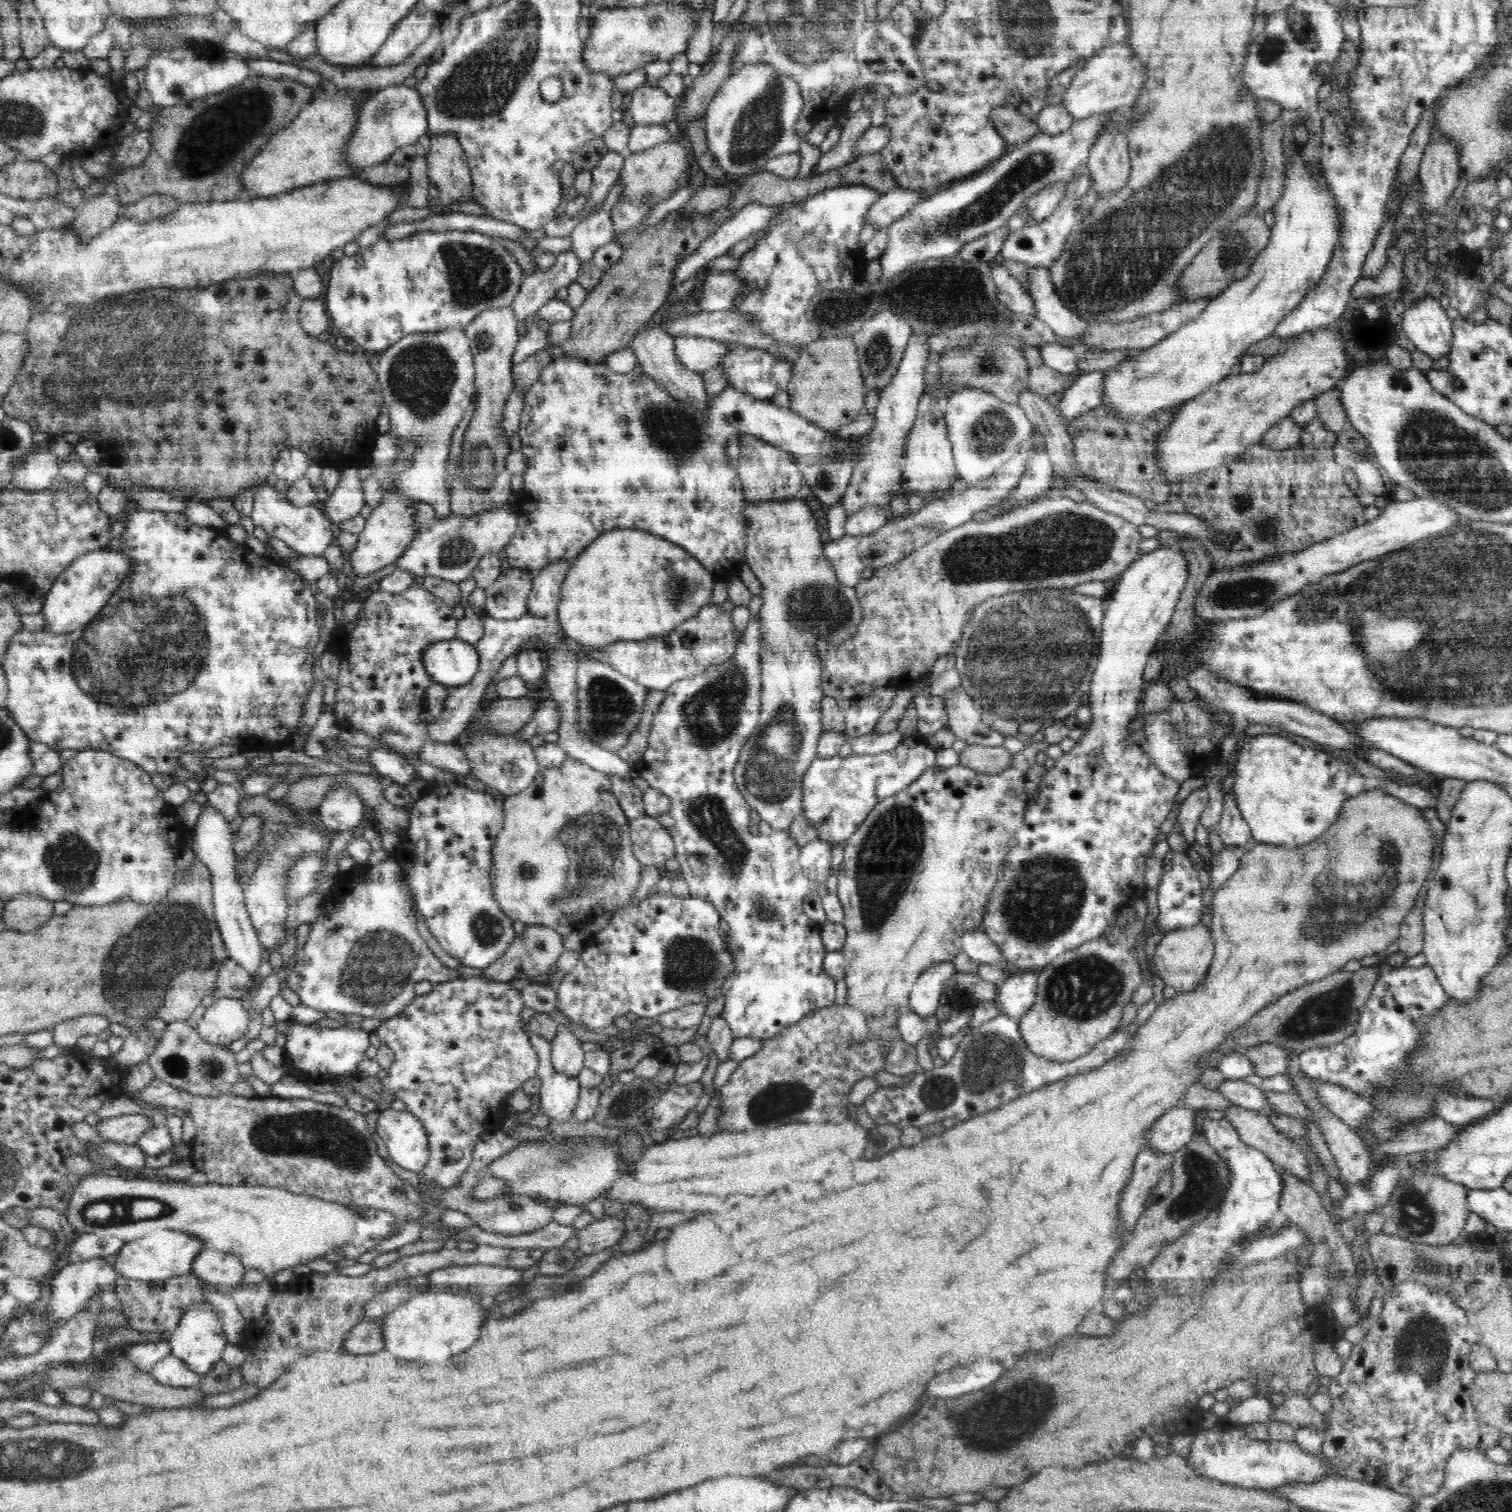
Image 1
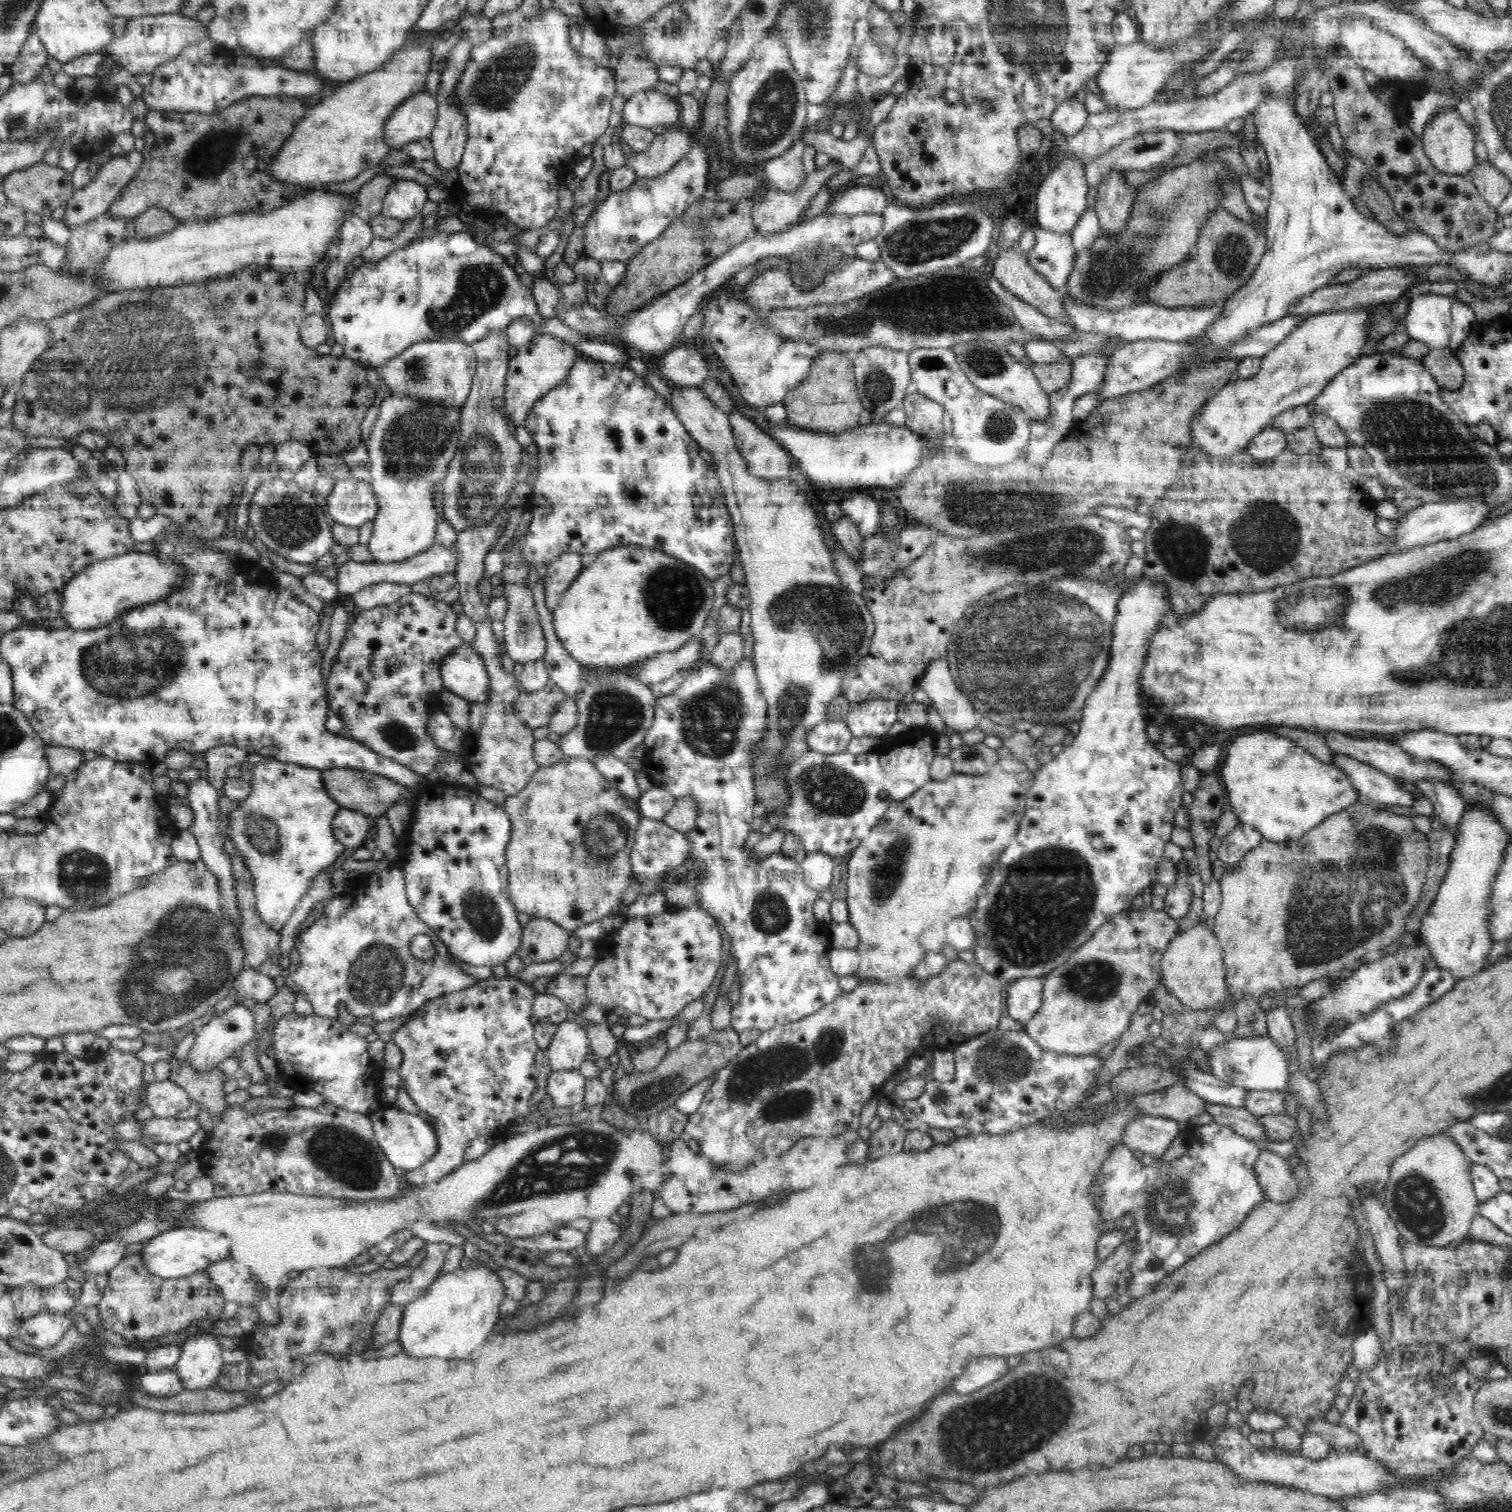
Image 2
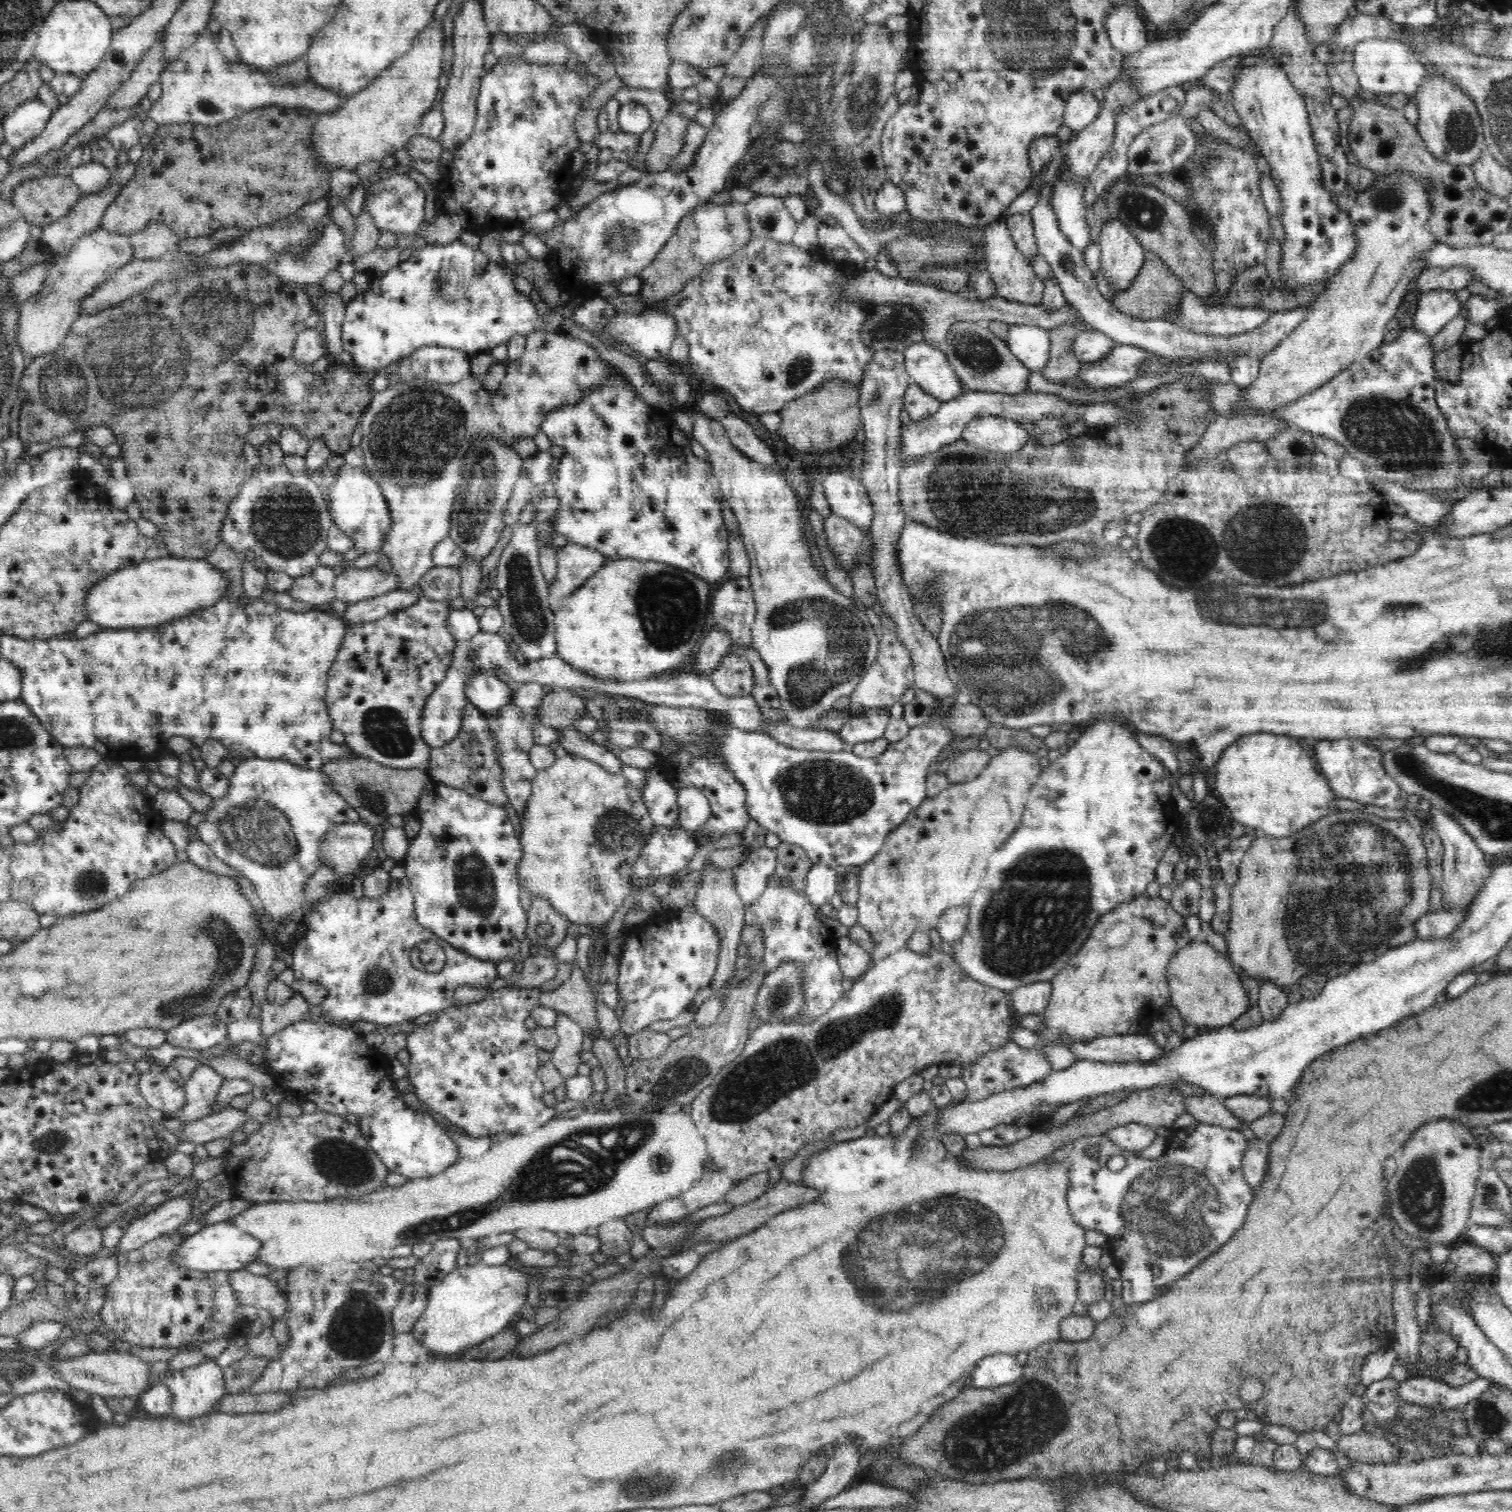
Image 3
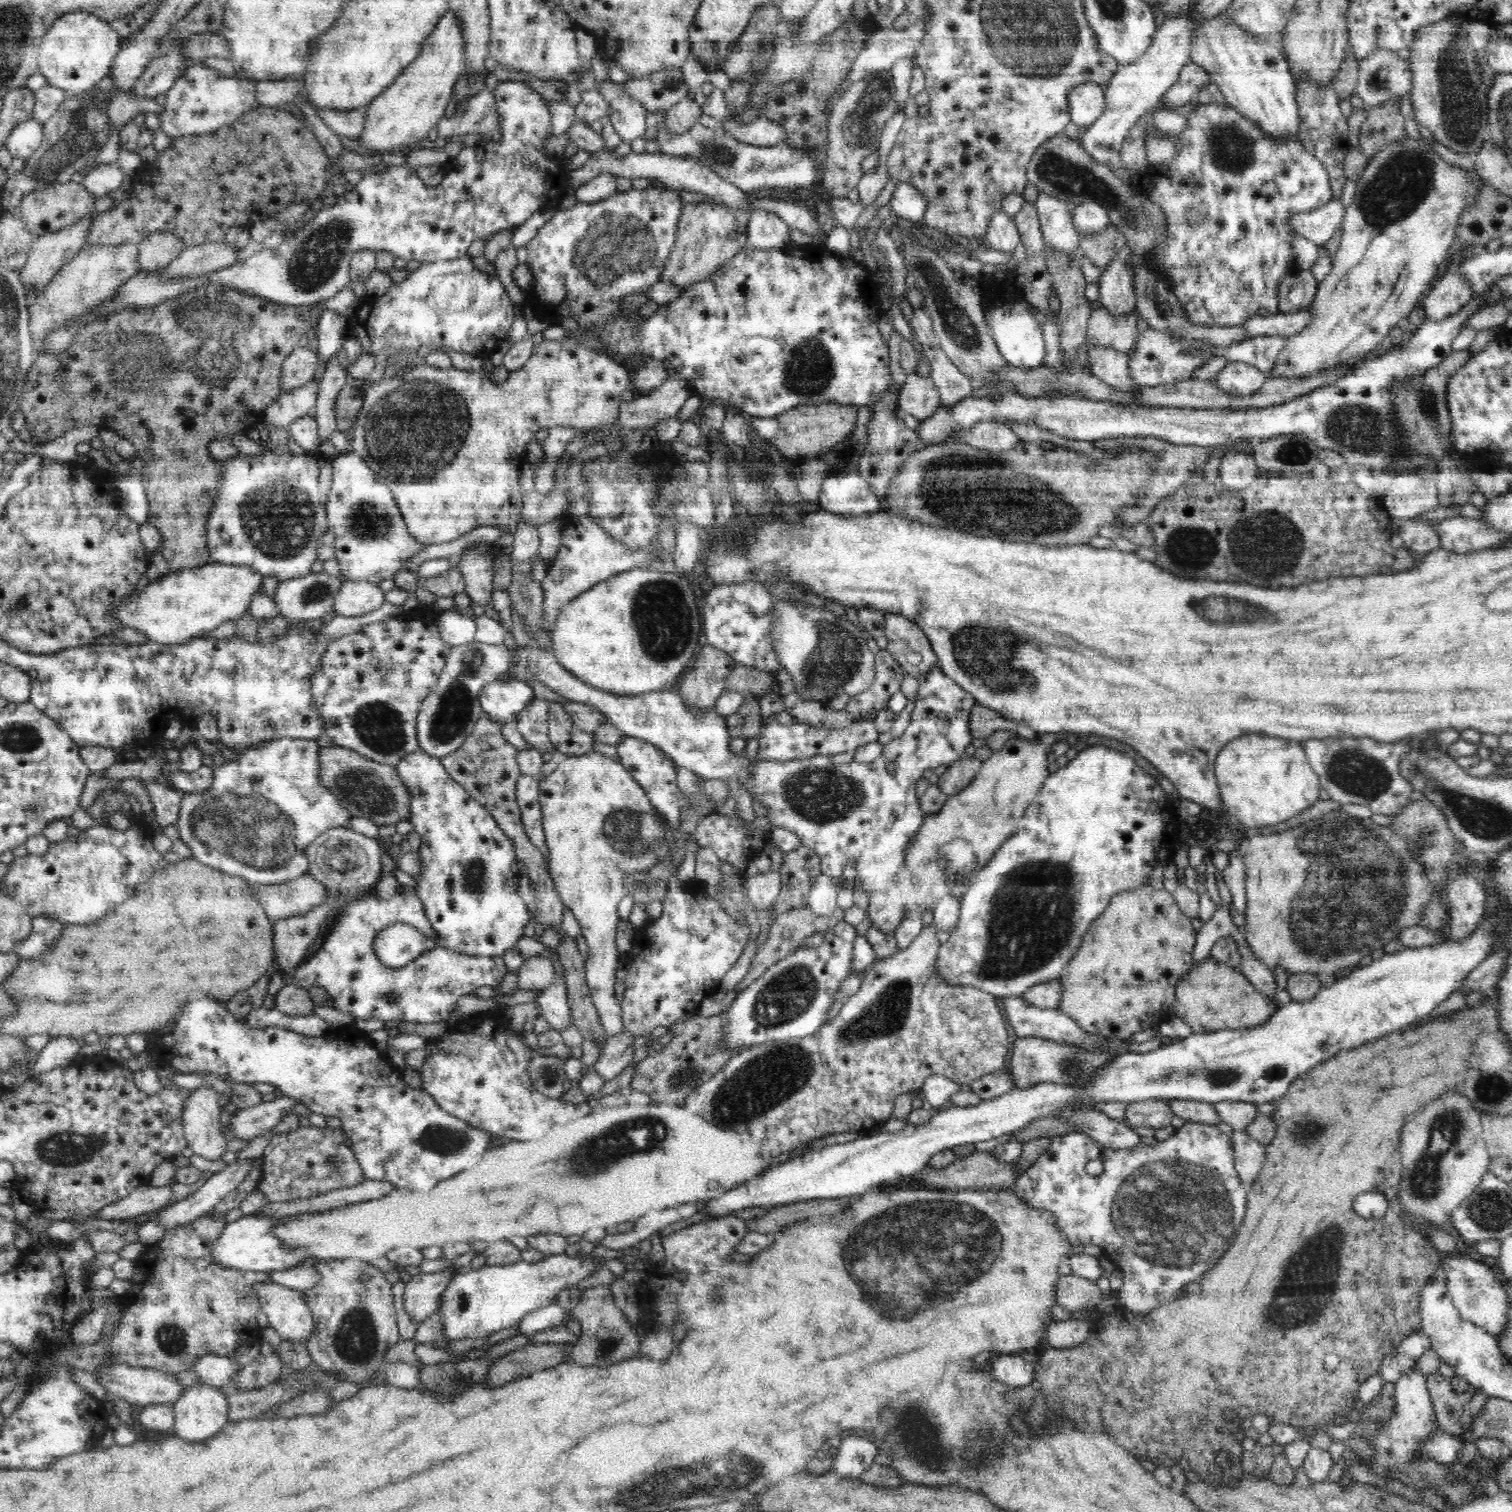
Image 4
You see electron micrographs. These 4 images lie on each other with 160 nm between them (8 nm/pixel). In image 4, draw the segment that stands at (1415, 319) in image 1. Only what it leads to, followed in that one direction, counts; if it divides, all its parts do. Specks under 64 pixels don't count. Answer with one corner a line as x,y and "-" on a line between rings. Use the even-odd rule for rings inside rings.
1449,267
1441,273
1433,289
1424,299
1423,308
1425,320
1444,320
1458,314
1464,306
1471,302
1474,294
1469,282
1459,274
1454,267

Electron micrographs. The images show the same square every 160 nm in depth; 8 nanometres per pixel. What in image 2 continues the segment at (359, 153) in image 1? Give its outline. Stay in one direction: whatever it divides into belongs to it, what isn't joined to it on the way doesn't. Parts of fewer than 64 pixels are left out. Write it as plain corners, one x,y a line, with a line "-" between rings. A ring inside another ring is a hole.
420,92
414,94
412,98
404,100
400,106
396,107
387,118
383,126
385,145
392,149
402,149
402,146
417,141
419,138
429,138
432,129
437,121
437,105
439,98
437,95

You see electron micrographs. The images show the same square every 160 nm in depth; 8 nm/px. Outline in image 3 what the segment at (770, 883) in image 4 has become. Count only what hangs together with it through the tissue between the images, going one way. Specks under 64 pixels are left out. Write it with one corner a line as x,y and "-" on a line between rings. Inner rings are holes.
765,846
750,852
742,864
729,869
737,893
746,905
759,899
768,884
769,876
775,873
776,865
777,849

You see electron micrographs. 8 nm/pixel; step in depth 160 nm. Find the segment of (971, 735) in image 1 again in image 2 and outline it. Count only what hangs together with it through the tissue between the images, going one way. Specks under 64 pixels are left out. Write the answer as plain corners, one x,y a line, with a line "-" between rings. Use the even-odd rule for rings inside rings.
944,657
932,660
926,666
918,686
936,706
945,726
956,733
974,730
983,719
979,712
973,709
971,700
954,682
949,662

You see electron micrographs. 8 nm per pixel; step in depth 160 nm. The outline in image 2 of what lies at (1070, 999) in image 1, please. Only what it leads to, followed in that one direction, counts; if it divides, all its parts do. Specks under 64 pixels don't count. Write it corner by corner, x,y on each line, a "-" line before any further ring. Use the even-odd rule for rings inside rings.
1147,907
1143,910
1134,911
1131,908
1128,908
1120,913
1117,913
1115,916
1112,916
1107,922
1096,928
1092,938
1090,938
1083,946
1080,946
1080,949
1076,950
1071,958
1068,958
1065,964
1062,966
1056,967
1052,970
1051,973
1048,973
1044,977
1044,988
1043,988
1043,1003
1040,1007
1040,1010
1030,1019
1024,1023
1025,1031
1028,1033
1028,1036
1035,1040
1039,1046
1044,1051
1053,1051
1057,1054
1064,1054
1069,1056
1080,1056
1080,1055
1091,1055
1092,1053
1097,1054
1105,1051
1106,1048
1113,1046
1122,1034
1126,1032
1129,1024
1130,1017
1138,1005
1143,1001
1152,1001
1152,992
1158,984
1162,984
1162,975
1161,975
1161,960
1164,952
1168,950
1168,944
1174,940
1174,937
1180,934
1179,931
1180,924
1176,919
1170,919
1168,914
1163,910

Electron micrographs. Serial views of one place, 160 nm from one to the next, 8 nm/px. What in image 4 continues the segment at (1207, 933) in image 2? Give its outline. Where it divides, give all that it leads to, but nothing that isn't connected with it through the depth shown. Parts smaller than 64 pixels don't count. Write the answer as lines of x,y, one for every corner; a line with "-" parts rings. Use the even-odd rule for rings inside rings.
1211,957
1206,958
1206,962
1202,960
1198,966
1193,965
1183,975
1184,978
1180,978
1180,984
1176,986
1175,1015
1190,1026
1192,1033
1260,1026
1279,1008
1275,1001
1256,991
1242,970
1219,964

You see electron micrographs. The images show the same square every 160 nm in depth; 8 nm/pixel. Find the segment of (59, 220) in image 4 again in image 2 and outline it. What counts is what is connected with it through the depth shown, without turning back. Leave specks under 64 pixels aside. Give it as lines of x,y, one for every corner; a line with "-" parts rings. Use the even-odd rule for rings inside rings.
43,161
5,175
2,185
8,203
40,216
50,214
59,206
66,205
76,190
71,173
58,166
47,165

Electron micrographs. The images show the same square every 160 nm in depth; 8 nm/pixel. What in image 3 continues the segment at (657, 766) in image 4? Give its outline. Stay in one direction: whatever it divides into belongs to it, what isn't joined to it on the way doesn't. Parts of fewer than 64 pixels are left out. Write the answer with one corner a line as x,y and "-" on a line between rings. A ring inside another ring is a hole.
652,766
643,786
643,801
650,818
658,826
680,827
678,824
677,789

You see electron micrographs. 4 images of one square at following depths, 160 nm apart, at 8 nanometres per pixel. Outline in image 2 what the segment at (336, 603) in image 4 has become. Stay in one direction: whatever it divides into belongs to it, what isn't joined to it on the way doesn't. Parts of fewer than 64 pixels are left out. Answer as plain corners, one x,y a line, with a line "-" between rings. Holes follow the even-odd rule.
434,542
426,552
411,556
407,561
395,563
347,561
338,567
336,582
339,592
343,592
347,595
353,595
355,592
366,588
366,586
380,584
380,582
408,584
411,586
414,582
420,582
420,580
424,580
430,576
436,577
444,574
455,575
455,568
456,543
451,544
449,547
444,547
444,545
438,545
438,543

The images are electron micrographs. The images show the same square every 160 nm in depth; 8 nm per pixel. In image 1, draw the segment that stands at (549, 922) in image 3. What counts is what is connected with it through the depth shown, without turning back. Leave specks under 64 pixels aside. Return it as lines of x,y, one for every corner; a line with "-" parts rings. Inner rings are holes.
528,925
523,934
516,937
516,940
496,962
482,970
483,978
508,984
524,978
531,980
539,974
550,972
564,951
564,937
557,931
548,926

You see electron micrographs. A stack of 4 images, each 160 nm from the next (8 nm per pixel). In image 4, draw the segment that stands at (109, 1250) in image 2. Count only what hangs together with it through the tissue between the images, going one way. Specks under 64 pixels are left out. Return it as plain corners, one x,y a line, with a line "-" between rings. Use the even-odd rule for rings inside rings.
254,1158
237,1160
227,1165
224,1170
207,1179
205,1184
192,1192
188,1198
160,1209
155,1220
165,1230
172,1230
205,1215
246,1178
253,1161

